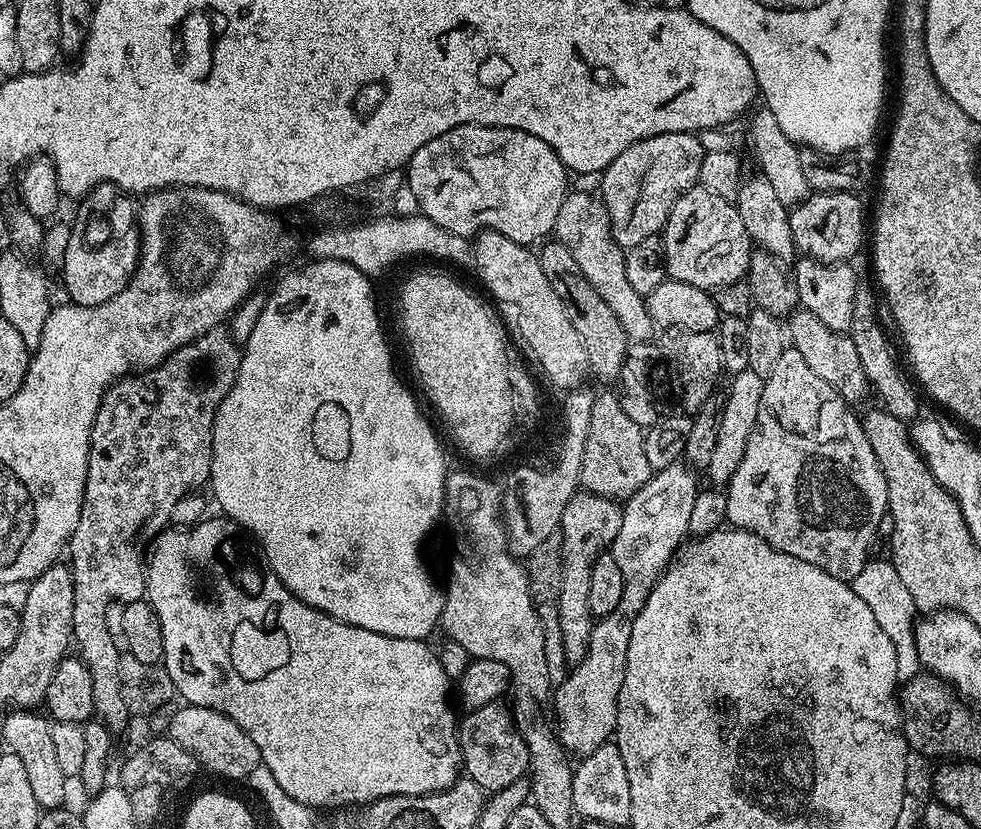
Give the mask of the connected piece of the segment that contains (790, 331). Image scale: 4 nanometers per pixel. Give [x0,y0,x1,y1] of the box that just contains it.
[786,310,870,406]

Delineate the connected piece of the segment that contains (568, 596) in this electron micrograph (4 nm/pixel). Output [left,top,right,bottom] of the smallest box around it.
[555,490,623,665]

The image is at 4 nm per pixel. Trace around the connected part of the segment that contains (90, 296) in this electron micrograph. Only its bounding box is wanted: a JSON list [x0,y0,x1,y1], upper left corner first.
[62,184,140,308]

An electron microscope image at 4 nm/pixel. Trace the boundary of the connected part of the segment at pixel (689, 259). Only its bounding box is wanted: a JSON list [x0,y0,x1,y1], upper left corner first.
[662,186,754,290]

